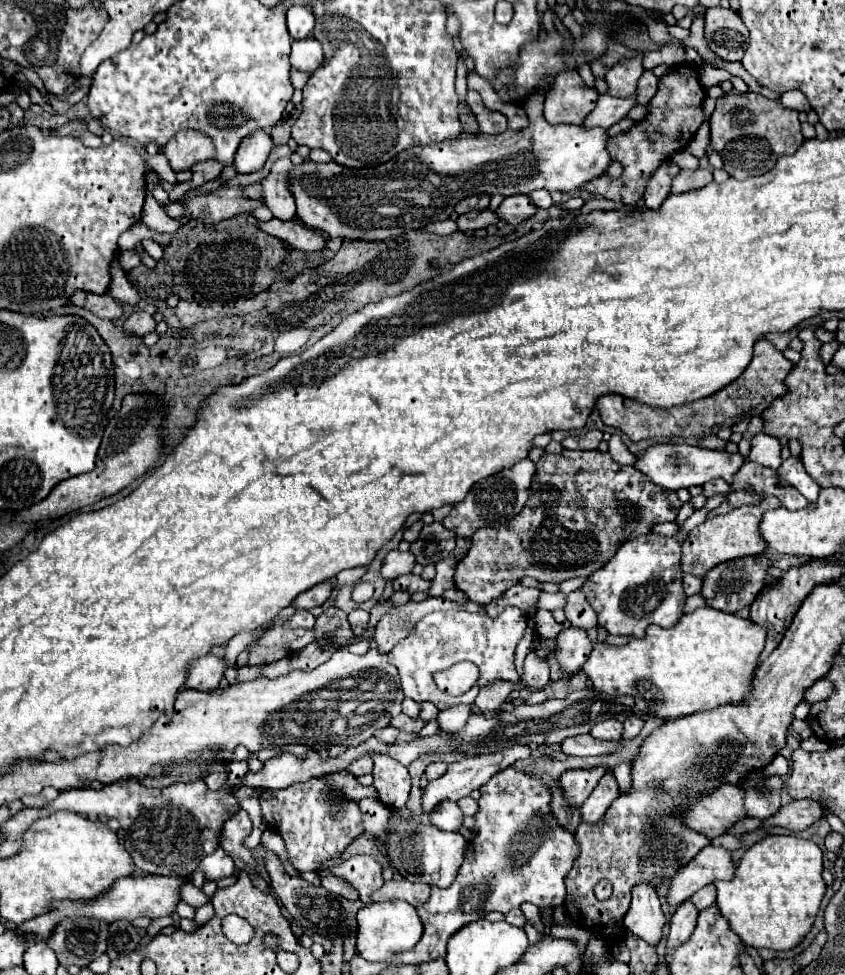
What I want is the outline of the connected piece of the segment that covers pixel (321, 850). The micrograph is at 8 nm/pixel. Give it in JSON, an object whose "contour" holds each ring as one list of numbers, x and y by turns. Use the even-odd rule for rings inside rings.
{"contour":[[311,779,307,783,293,783,283,791,275,791,275,797,271,799,259,799,261,801,261,811,265,821,277,829,277,833,283,837,287,853,289,853,289,861,297,871,317,871,321,867,323,861,327,859,335,859,341,855,341,851,363,833,363,825,361,825,361,811,359,805,355,801,345,799,341,793,337,795,337,789,325,785,321,779]]}

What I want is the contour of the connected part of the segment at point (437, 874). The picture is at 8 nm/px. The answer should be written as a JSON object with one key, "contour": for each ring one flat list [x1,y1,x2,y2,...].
{"contour":[[391,815,389,829,395,829,393,835,387,837,387,855,393,863,393,867,409,881,413,883,429,883,437,887,449,887,457,875,457,869,463,863,465,851,467,851,467,841,461,833,449,833,441,831,435,825,429,825,425,821,397,821]]}

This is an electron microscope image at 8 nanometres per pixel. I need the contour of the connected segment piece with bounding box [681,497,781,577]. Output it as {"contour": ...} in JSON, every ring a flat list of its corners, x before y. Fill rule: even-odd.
{"contour":[[765,497,759,505,743,505,733,509,727,515,717,515,713,519,705,519,699,527,695,527,687,539,681,545,681,569,685,573,693,573,697,577,703,577,707,571,711,571,715,565,747,555,757,555,765,551,765,541,759,535,759,521,761,515,769,509,781,507,781,501,777,497]]}

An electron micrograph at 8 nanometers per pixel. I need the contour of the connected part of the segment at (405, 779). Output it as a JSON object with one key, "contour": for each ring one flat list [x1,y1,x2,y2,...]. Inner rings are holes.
{"contour":[[369,753,373,757,373,787,379,791,381,803,389,809,405,805,411,789,411,777,407,767,385,757,385,753]]}

